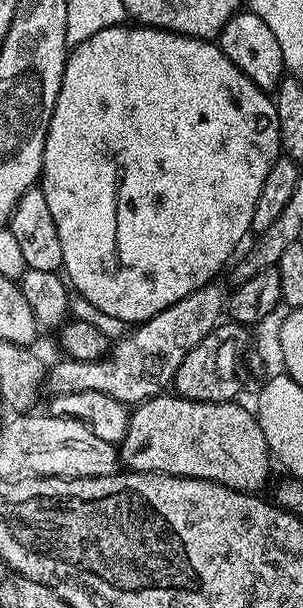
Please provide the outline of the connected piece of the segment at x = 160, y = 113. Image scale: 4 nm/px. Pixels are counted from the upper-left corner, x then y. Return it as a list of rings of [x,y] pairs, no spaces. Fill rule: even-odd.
[[[126,27],[105,28],[100,34],[92,34],[92,38],[69,49],[60,94],[44,142],[40,187],[48,201],[52,222],[56,222],[56,234],[60,234],[62,268],[69,287],[77,295],[79,292],[96,311],[114,320],[123,320],[126,326],[137,326],[160,314],[160,310],[168,310],[168,306],[180,302],[180,298],[192,294],[192,290],[200,290],[200,286],[211,283],[217,277],[214,275],[226,263],[231,263],[230,255],[237,250],[246,232],[251,231],[256,198],[260,198],[268,170],[272,170],[278,160],[282,143],[273,99],[257,88],[222,53],[217,43],[196,36],[181,36],[179,32],[166,32],[163,28]]]

